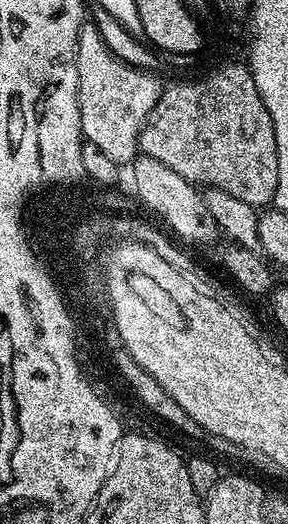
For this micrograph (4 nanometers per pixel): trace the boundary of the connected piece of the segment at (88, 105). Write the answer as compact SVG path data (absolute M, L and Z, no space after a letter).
M83 20L76 47L76 75L78 76L78 106L82 136L89 144L100 147L112 163L126 167L139 156L138 133L148 119L152 107L160 99L164 88L150 73L121 61L106 46L102 33L90 22Z

